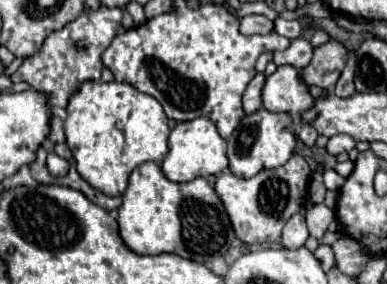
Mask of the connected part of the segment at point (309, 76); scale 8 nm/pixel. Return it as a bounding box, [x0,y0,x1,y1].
[303,40,347,92]

